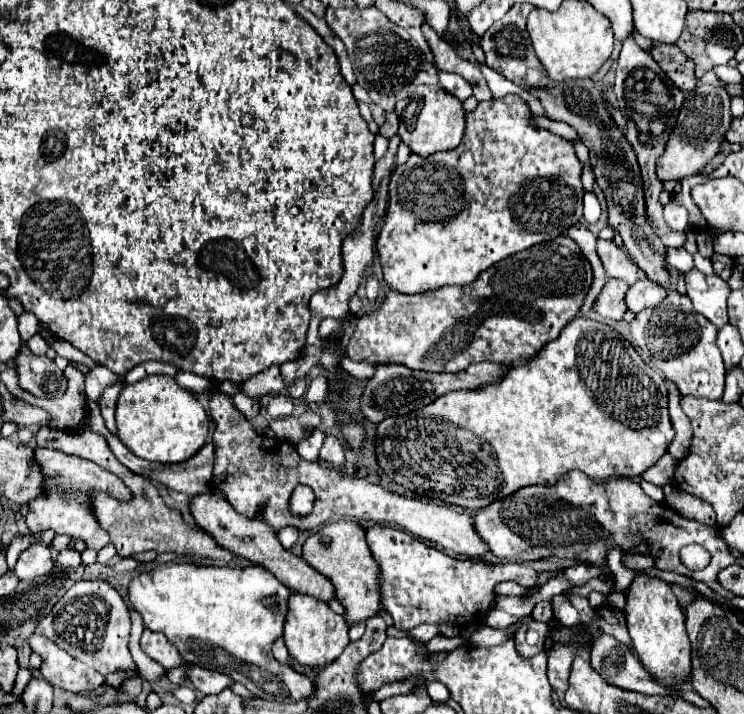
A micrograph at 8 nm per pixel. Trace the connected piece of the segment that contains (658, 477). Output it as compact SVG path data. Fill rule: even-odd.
M665 453L665 455L663 455L663 457L649 469L649 471L643 473L643 479L663 487L663 485L671 483L673 473L675 473L675 467L677 467L677 461L675 461L669 453Z

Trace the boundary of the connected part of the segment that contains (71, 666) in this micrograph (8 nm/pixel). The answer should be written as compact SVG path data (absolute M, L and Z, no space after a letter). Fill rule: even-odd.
M31 635L29 643L31 649L43 657L41 673L53 687L71 693L83 693L105 685L105 675L83 665L79 659L71 657L67 651L55 645L51 639L41 635Z

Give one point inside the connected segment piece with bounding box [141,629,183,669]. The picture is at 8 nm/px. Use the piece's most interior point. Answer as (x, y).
(155, 645)

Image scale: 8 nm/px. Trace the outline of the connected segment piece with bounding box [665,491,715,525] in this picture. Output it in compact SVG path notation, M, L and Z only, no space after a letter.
M673 491L665 497L665 503L687 519L699 519L701 523L715 525L715 511L709 503L695 495L687 495L685 491Z

